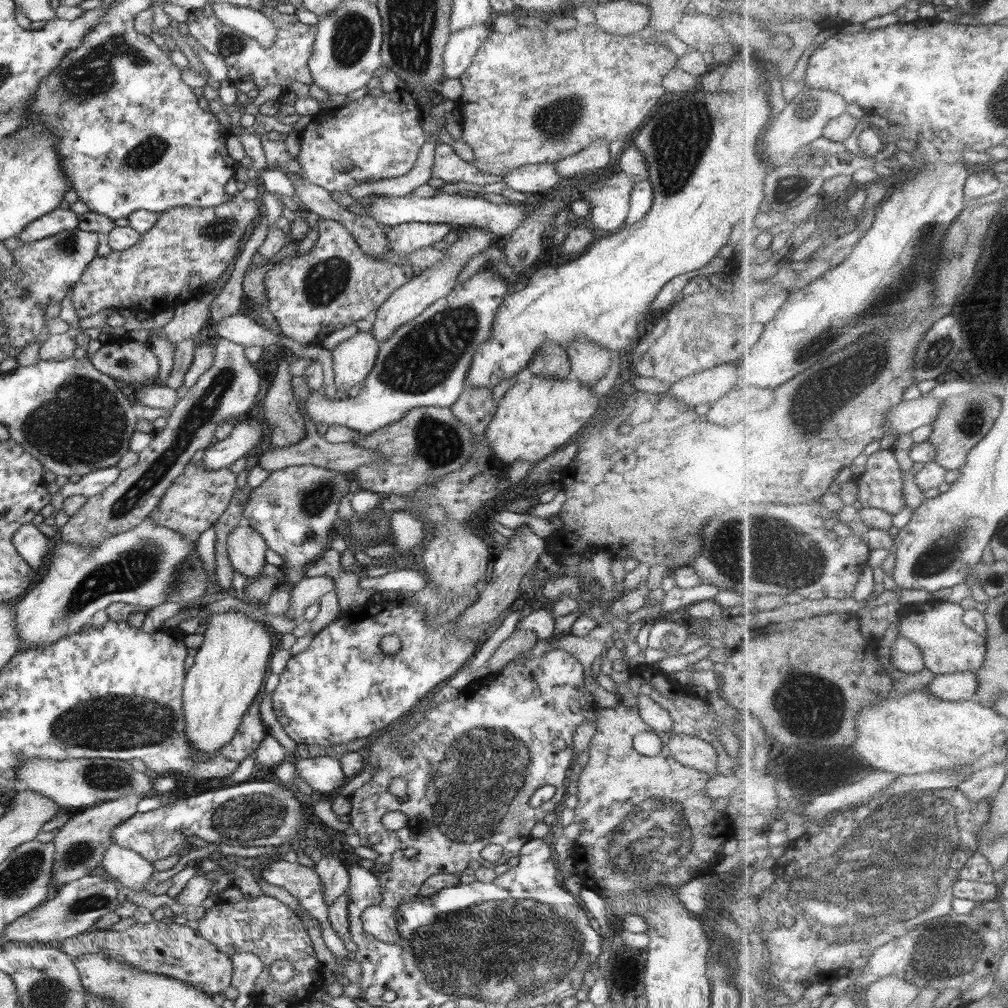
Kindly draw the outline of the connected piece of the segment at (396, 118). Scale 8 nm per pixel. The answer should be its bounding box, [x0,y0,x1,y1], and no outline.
[296,87,426,196]

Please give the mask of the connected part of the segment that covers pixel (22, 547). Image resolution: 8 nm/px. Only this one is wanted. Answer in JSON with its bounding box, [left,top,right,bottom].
[11,524,50,570]

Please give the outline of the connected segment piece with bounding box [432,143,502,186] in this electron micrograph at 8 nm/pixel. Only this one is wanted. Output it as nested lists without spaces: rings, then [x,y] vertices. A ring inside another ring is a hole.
[[[443,143],[436,146],[432,174],[447,183],[463,180],[470,184],[478,184],[478,186],[502,180],[502,177],[482,172],[472,162],[462,160],[449,145]]]

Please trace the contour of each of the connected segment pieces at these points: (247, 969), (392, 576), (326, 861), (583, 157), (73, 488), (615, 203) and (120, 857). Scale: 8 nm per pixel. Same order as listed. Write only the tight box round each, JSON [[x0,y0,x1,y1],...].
[[232,953,264,996],[359,569,428,594],[315,852,350,905],[554,141,612,179],[50,466,119,512],[575,171,634,236],[101,843,155,890]]

